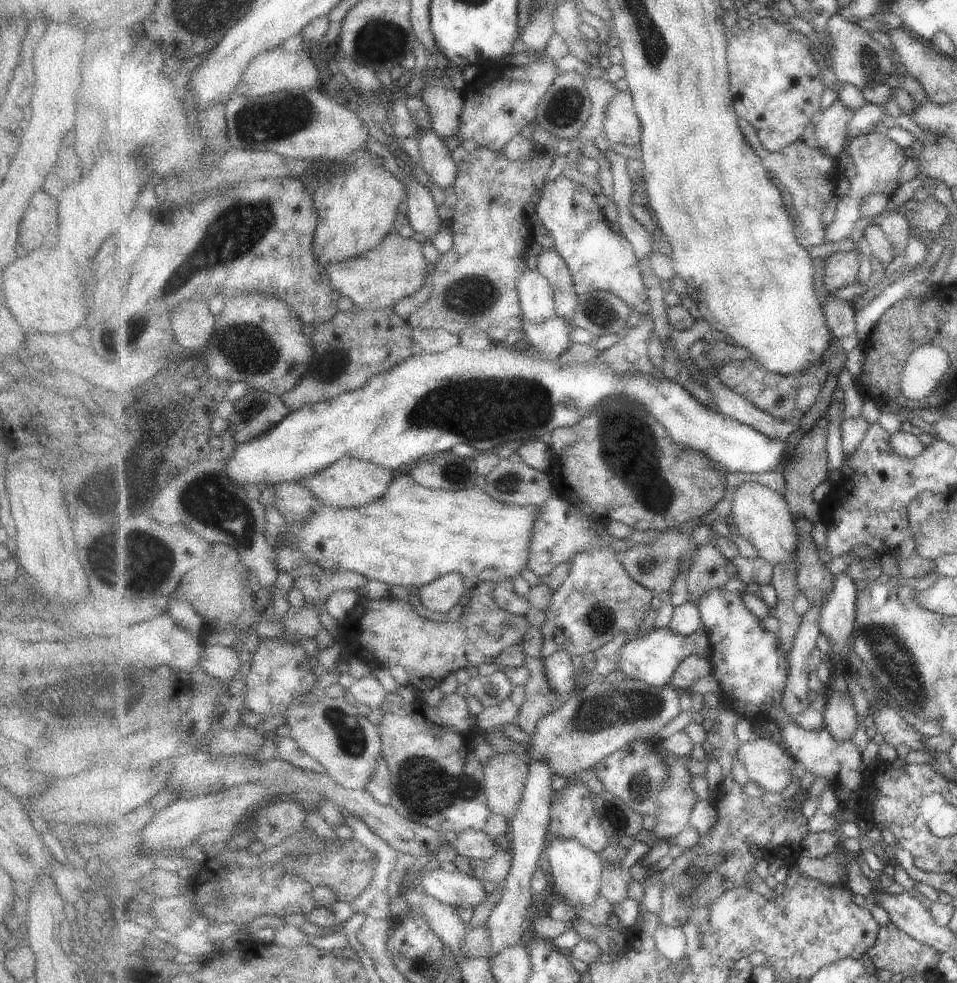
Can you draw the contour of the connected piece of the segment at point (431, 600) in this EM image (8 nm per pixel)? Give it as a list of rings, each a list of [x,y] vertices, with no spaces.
[[[450,573],[420,588],[421,600],[432,612],[450,612],[466,594],[465,576]]]

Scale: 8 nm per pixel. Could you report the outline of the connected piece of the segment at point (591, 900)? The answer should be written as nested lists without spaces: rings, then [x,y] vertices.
[[[550,836],[550,842],[545,849],[546,866],[553,872],[555,889],[558,895],[568,900],[574,908],[592,906],[600,898],[603,885],[604,866],[601,853],[595,853],[585,847],[580,841],[572,839],[556,839]]]

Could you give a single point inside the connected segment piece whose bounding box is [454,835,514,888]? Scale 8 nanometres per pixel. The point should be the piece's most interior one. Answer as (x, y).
(496, 869)

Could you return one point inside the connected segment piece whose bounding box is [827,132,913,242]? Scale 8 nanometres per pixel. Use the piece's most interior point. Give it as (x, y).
(881, 165)

